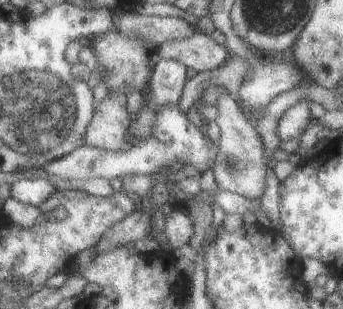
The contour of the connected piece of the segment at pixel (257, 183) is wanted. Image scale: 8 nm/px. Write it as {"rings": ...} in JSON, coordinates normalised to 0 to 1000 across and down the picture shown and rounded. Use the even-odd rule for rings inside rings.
{"rings":[[[650,298],[633,330],[633,379],[621,398],[638,414],[641,443],[633,460],[633,505],[621,524],[621,570],[638,615],[741,644],[761,641],[776,586],[776,550],[784,534],[761,498],[755,447],[743,411],[717,388],[706,359],[685,337],[673,304]]]}

